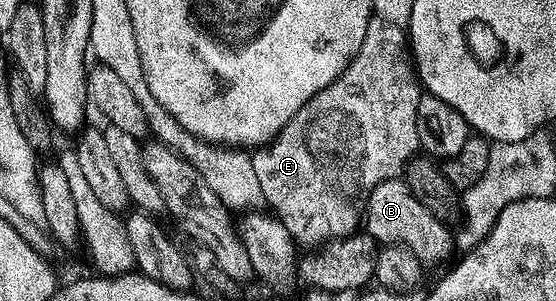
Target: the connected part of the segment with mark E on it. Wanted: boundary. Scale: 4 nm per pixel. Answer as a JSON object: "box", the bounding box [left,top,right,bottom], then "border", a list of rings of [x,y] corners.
{"box":[252,16,423,248],"border":[[[377,16],[371,17],[368,24],[368,32],[364,32],[364,40],[360,44],[360,48],[356,52],[354,59],[344,68],[344,72],[340,72],[340,76],[336,80],[332,80],[332,84],[328,84],[328,88],[316,92],[316,96],[312,96],[312,100],[308,104],[304,104],[284,124],[282,130],[278,131],[278,135],[274,137],[273,142],[253,151],[252,157],[254,167],[256,168],[256,176],[260,180],[260,192],[264,192],[266,206],[282,221],[284,228],[288,228],[288,232],[295,243],[302,245],[303,242],[303,247],[314,248],[319,244],[325,244],[331,240],[349,238],[351,234],[359,229],[360,219],[364,214],[364,199],[369,190],[384,180],[399,177],[405,171],[407,162],[419,153],[420,127],[418,124],[418,102],[422,99],[423,93],[423,87],[418,80],[418,71],[414,69],[408,45],[407,31],[403,27],[392,24],[383,18]]]}

